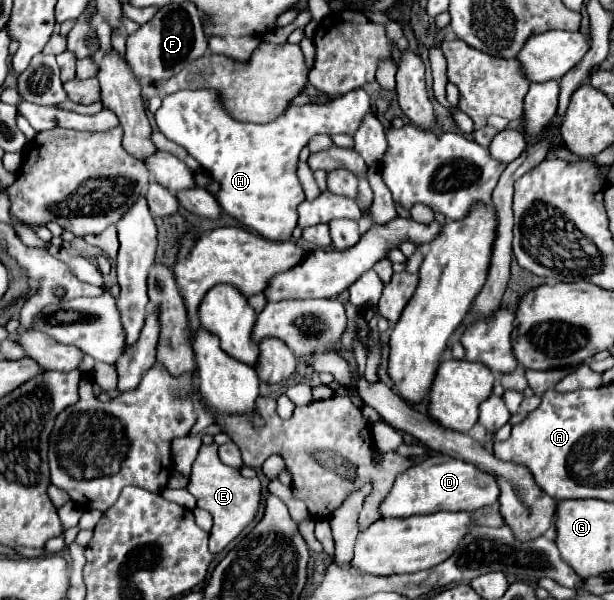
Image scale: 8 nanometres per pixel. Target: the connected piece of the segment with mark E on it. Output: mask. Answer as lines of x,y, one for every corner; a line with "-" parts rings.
202,445
196,461
192,463
190,485
188,491
196,497
198,507
206,509
212,519
214,527
210,531
210,551
220,553
234,537
242,533
242,529
254,519
258,505
260,505
260,481
258,477
246,479
242,477
240,469
228,467
218,457
218,445

